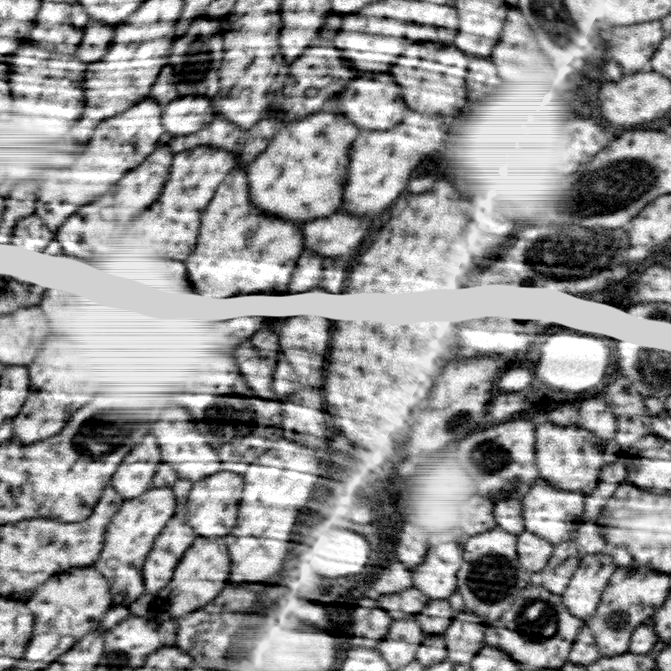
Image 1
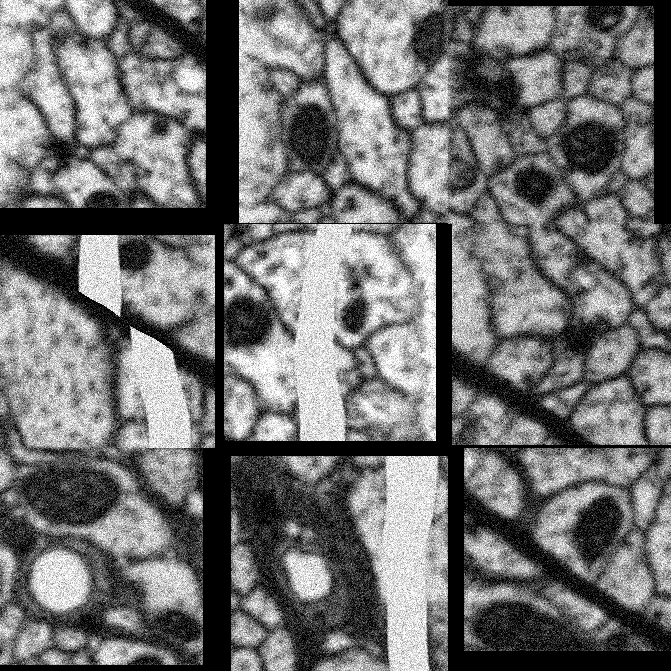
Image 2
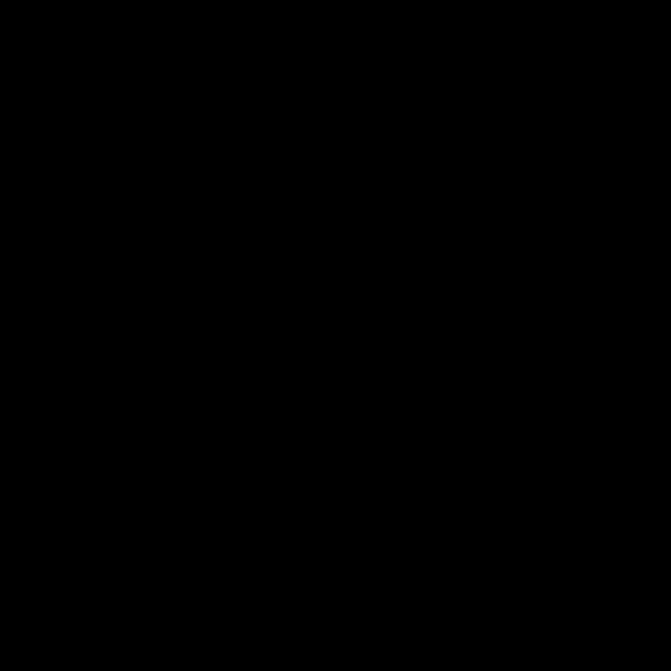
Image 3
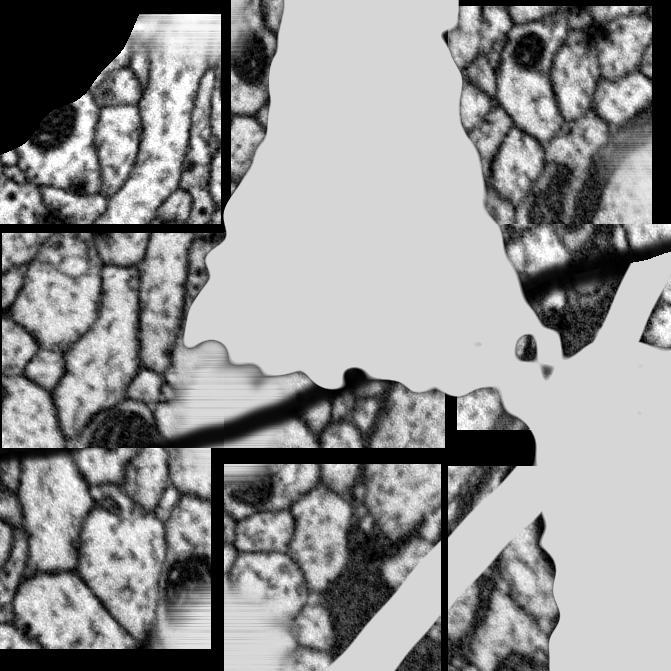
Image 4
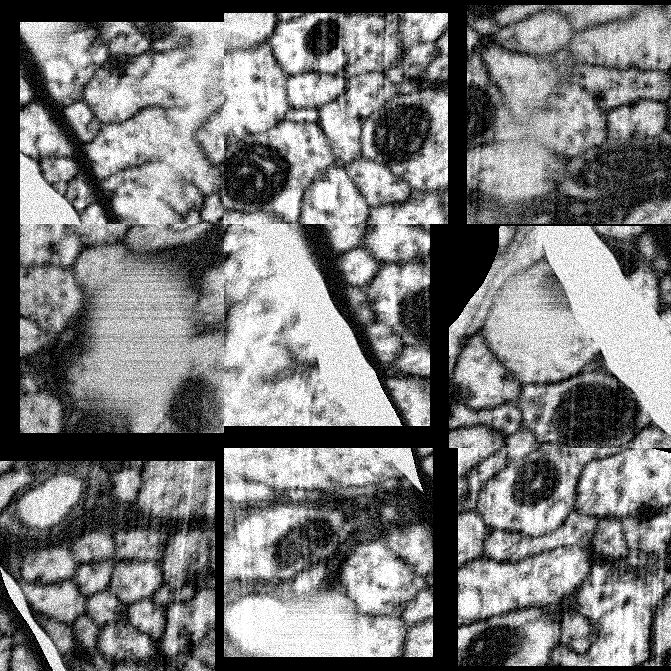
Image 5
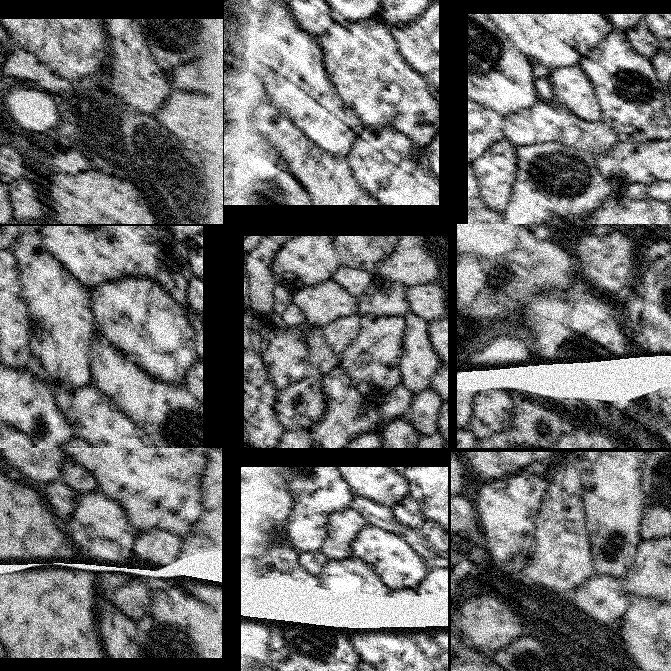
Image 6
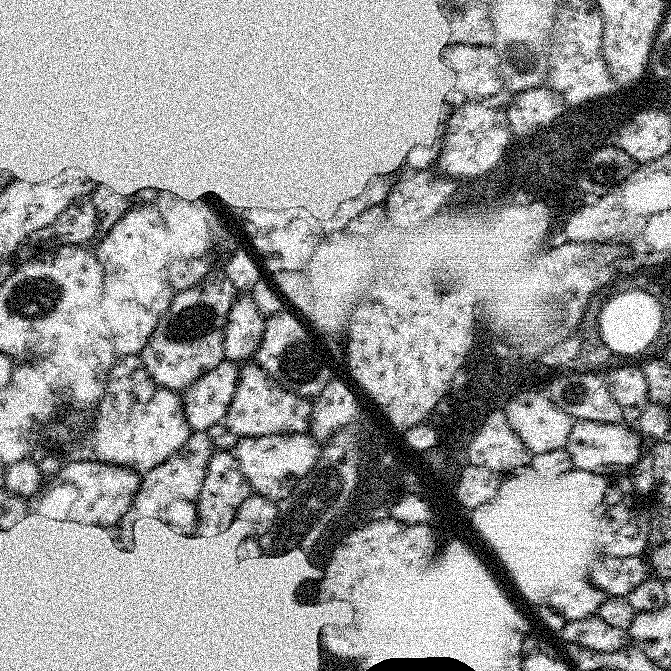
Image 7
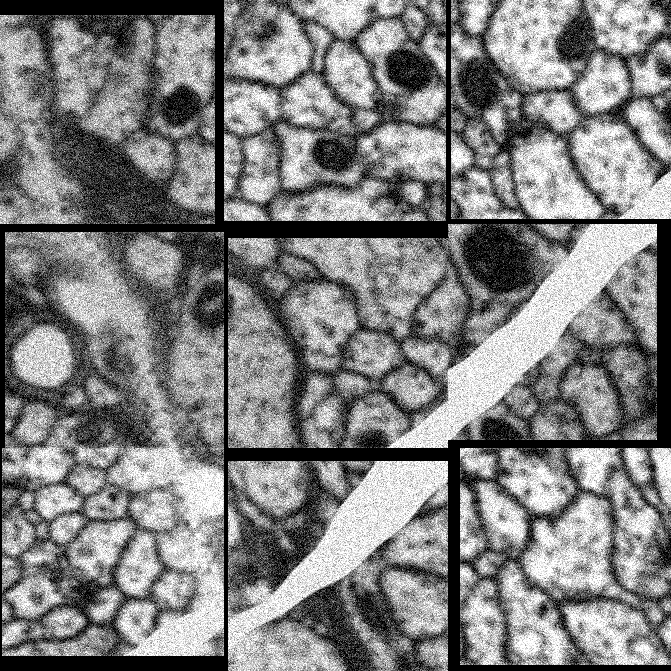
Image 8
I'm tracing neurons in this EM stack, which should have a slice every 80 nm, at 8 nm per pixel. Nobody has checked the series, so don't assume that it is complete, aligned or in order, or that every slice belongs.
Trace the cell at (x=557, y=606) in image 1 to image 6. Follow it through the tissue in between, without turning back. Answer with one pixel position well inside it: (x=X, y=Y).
(x=303, y=404)

